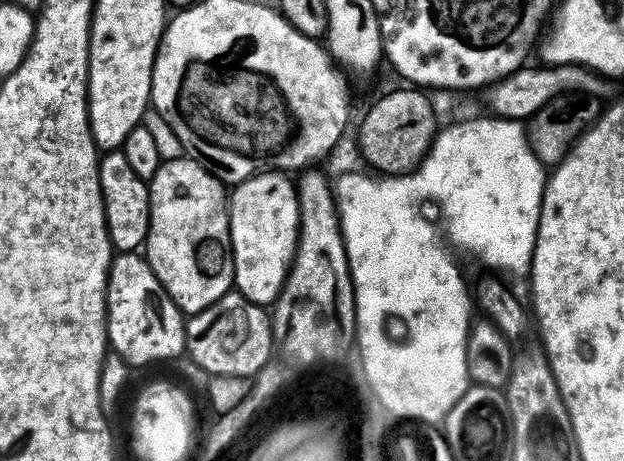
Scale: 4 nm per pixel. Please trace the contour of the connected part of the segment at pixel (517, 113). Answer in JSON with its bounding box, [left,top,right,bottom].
[485,64,607,120]

